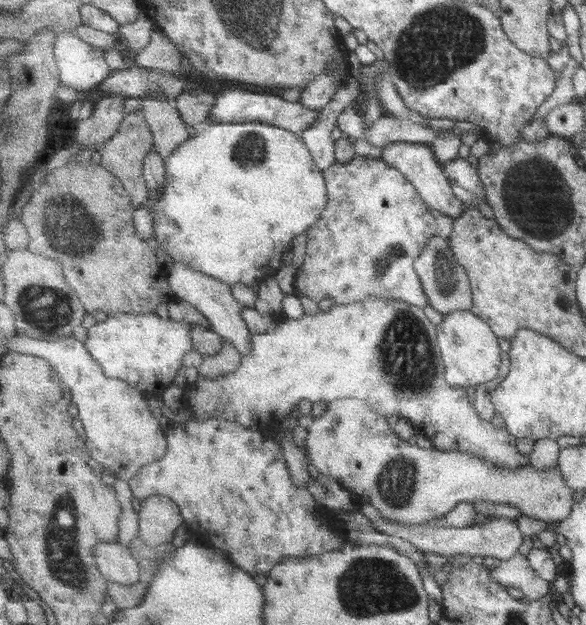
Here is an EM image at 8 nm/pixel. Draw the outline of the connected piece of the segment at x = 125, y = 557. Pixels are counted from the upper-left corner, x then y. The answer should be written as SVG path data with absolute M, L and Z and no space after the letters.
M116 542L97 543L96 564L108 580L123 585L139 582L139 560L131 547Z

